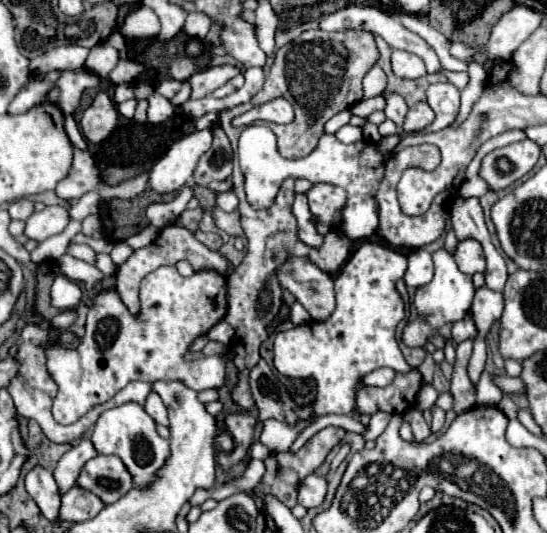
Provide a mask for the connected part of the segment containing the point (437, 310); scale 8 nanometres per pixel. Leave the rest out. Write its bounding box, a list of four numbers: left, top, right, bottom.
[401,250,475,348]

